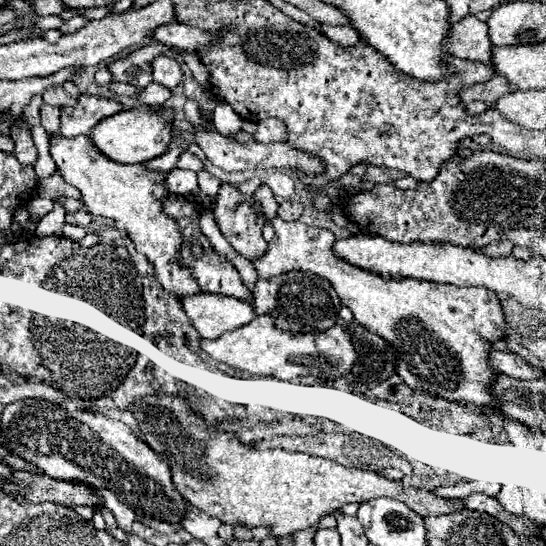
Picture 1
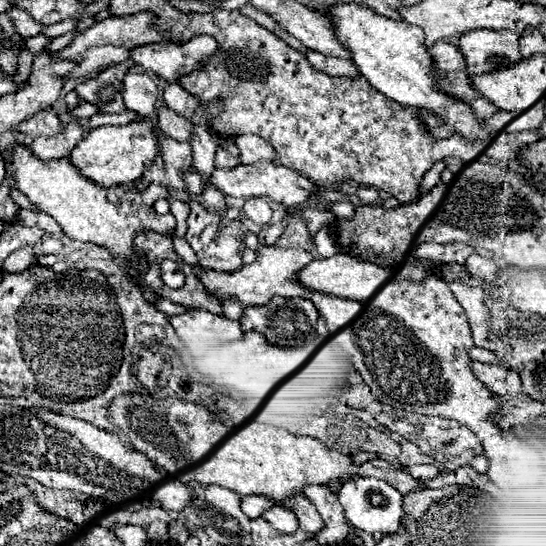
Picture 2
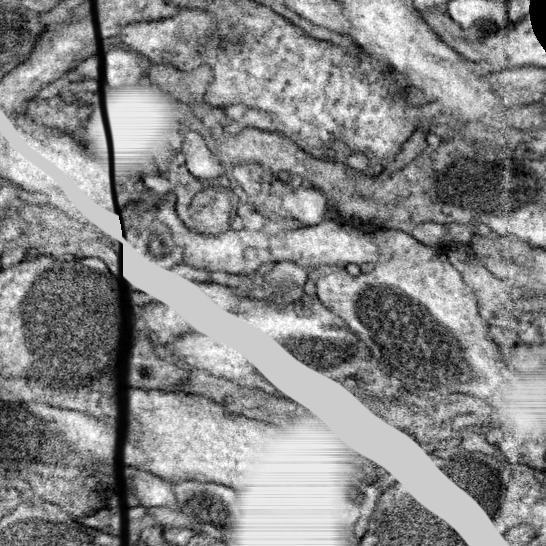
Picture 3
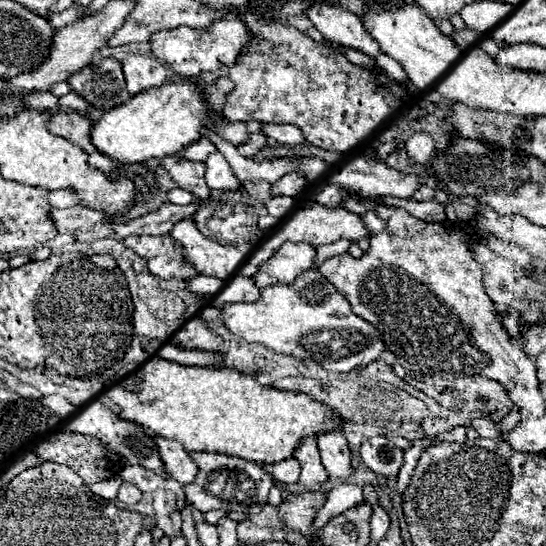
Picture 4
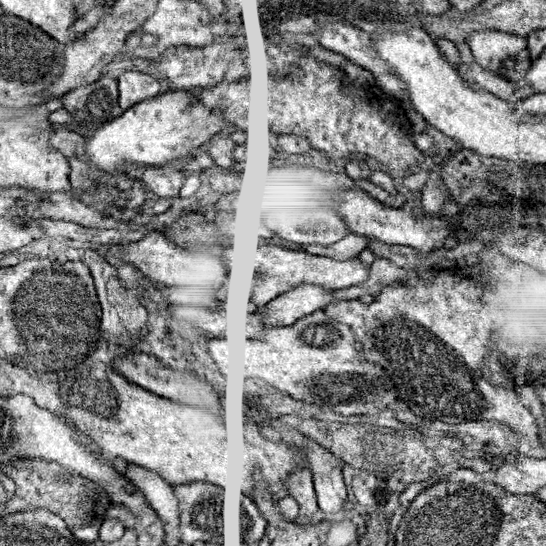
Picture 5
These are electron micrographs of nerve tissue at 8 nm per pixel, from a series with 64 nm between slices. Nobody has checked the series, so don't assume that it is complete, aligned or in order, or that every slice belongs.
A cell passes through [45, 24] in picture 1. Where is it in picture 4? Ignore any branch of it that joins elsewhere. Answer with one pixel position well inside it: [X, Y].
[59, 21]

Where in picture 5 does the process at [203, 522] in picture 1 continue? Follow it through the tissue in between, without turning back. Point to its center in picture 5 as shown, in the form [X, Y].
[157, 494]

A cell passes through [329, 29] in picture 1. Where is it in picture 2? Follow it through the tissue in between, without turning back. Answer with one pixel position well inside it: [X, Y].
[335, 67]

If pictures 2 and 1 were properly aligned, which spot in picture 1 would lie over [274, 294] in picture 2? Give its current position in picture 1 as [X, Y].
[294, 272]

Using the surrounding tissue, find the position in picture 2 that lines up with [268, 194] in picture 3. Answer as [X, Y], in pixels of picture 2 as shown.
[280, 227]

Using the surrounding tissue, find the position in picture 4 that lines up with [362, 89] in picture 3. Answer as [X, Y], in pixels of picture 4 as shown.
[380, 101]

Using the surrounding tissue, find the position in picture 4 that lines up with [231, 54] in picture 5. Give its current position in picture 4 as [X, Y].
[241, 40]

